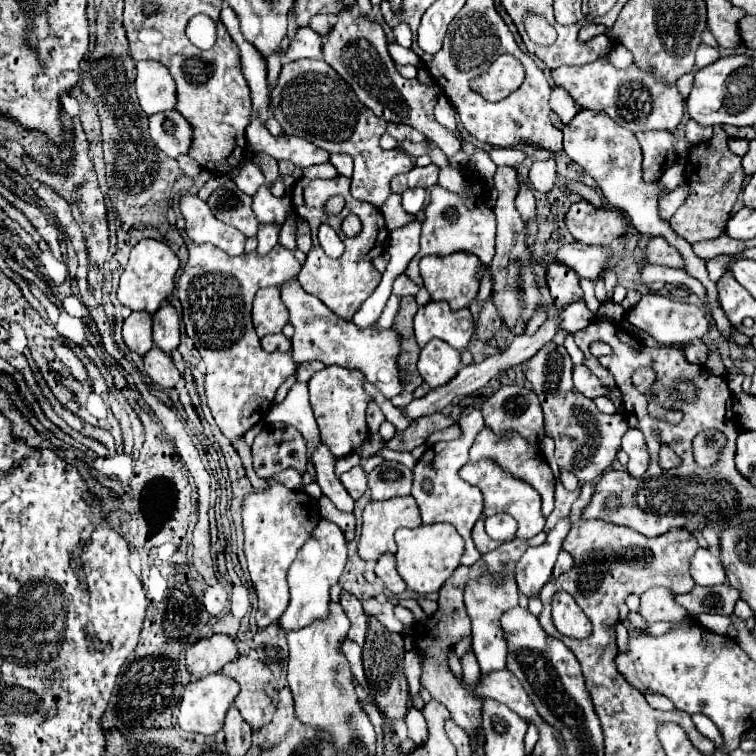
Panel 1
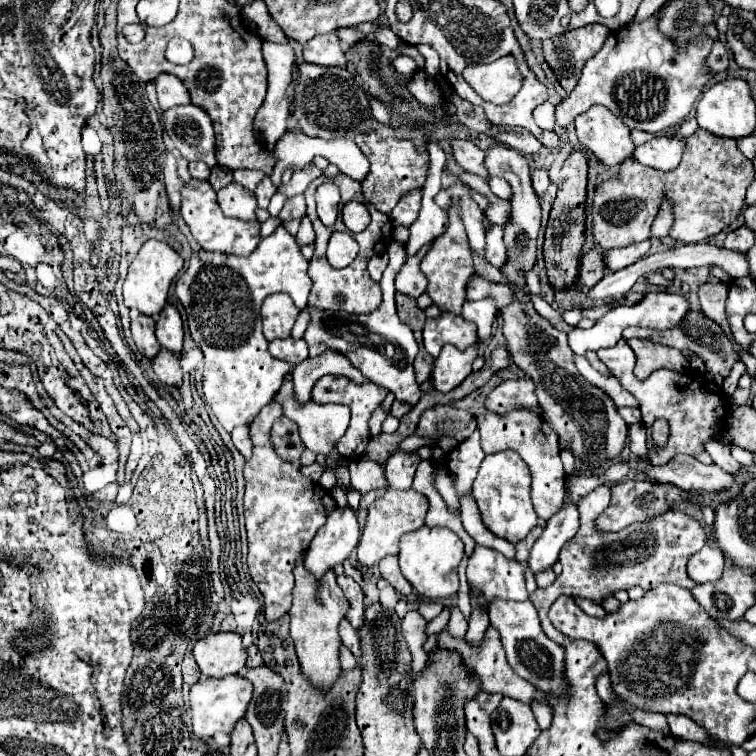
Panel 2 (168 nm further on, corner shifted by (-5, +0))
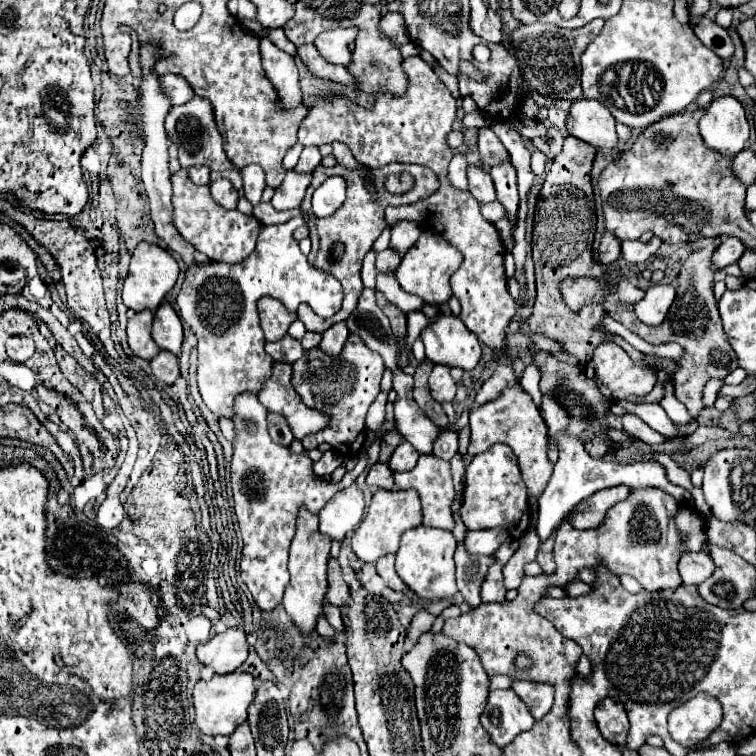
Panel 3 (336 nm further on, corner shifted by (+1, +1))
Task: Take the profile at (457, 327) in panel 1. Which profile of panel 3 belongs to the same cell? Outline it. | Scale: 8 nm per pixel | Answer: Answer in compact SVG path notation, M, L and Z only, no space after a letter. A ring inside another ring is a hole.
M437 317L421 333L425 355L439 365L471 371L481 359L481 345L459 317Z

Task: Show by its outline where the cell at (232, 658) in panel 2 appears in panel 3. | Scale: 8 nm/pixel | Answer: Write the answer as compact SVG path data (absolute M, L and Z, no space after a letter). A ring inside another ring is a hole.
M231 627L225 633L217 633L211 641L197 647L197 657L203 665L215 669L215 673L233 673L247 659L245 631Z

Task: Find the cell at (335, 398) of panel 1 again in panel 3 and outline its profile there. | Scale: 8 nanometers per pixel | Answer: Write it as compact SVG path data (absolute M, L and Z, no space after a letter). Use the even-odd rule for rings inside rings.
M349 335L341 355L333 359L325 355L319 347L307 351L295 365L291 383L299 393L301 401L309 409L317 409L321 413L329 413L329 427L325 431L317 431L303 439L305 449L317 449L321 443L329 443L335 451L339 451L345 459L357 457L361 447L365 445L365 415L369 405L379 395L381 375L383 375L383 359L375 351L369 351L357 335Z

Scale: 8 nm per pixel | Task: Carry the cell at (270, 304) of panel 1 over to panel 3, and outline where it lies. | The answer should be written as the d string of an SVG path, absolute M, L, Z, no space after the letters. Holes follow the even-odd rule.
M261 297L257 301L257 309L259 309L261 329L267 341L279 341L281 337L285 337L289 325L297 319L293 311L289 311L279 299L273 297Z

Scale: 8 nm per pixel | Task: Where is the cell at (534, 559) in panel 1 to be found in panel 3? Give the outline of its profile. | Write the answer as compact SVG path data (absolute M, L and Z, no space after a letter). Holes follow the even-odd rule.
M543 395L543 401L541 401L541 411L543 411L543 419L549 427L549 435L551 437L557 437L557 447L559 447L559 459L555 463L555 469L553 469L553 475L543 491L543 495L539 497L539 515L537 515L537 523L535 523L535 529L541 537L541 541L545 541L553 529L567 517L569 511L575 509L577 503L581 503L583 499L587 499L589 495L593 495L595 491L599 489L605 489L605 487L615 487L615 485L627 485L627 487L659 487L667 493L671 493L679 503L693 503L693 497L689 491L685 491L683 487L677 487L677 485L671 485L669 479L665 477L665 467L651 459L651 461L643 461L643 463L617 463L617 461L605 461L605 459L593 459L585 447L583 447L583 441L575 435L569 435L567 433L567 425L571 421L571 415L561 407L561 403L557 403L557 399L549 397L549 395Z

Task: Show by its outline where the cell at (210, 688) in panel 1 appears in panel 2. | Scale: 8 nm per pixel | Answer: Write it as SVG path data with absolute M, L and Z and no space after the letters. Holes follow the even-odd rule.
M241 674L225 676L225 678L207 678L199 680L191 686L189 702L191 702L191 722L193 722L193 734L197 738L213 736L215 732L231 734L237 720L245 716L245 710L251 700L253 686L249 680L245 680Z

